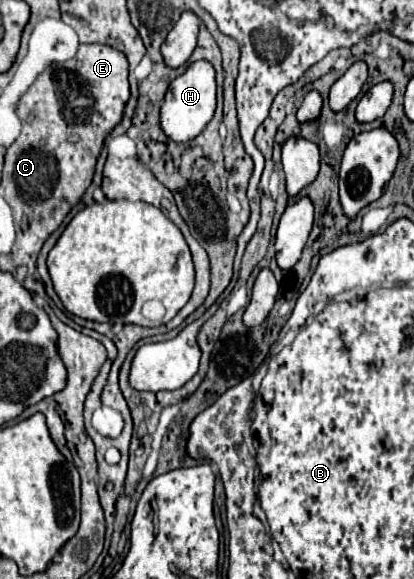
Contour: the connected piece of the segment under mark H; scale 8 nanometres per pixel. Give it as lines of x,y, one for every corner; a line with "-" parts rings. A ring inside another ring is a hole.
195,61
187,67
183,75
171,81
161,107
161,127
165,135
171,137
173,141
191,141
211,121
213,113
215,113
215,69
207,61

